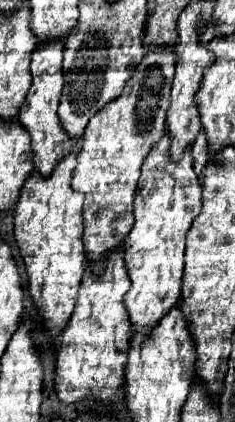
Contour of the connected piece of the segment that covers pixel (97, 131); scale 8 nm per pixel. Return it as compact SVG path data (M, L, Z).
M149 46L133 76L127 80L125 92L103 106L103 110L99 110L85 128L71 186L85 194L83 242L85 254L95 264L95 270L99 270L103 254L125 242L125 236L133 226L133 196L137 190L139 170L147 150L151 150L151 146L159 140L159 134L165 130L175 58L173 46Z

